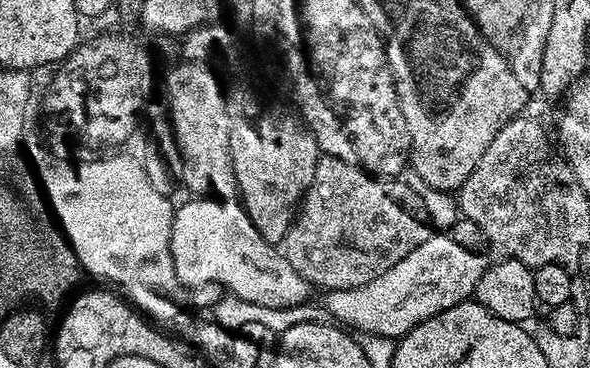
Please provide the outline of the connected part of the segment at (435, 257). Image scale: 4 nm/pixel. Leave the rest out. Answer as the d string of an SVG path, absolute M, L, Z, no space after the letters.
M460 218L459 222L454 223L452 227L436 230L425 242L417 245L417 249L413 249L409 257L401 257L401 261L397 261L393 269L385 269L381 277L353 289L327 291L325 295L327 311L332 315L328 316L344 328L398 340L408 335L417 325L421 325L421 321L429 321L429 317L437 317L437 313L445 313L445 309L453 309L453 305L468 302L475 294L477 281L481 281L489 265L487 255L489 256L489 248L479 226L465 218Z

